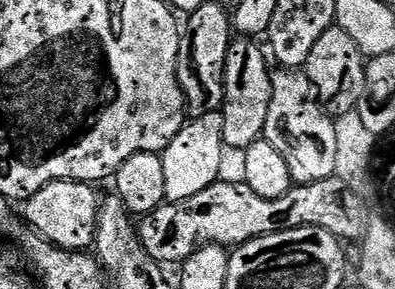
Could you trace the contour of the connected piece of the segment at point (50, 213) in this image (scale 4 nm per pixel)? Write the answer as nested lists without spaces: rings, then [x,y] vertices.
[[[50,182],[48,186],[43,186],[25,202],[30,229],[66,250],[86,251],[94,247],[101,205],[100,195],[95,195],[95,190],[94,185],[86,182]]]

